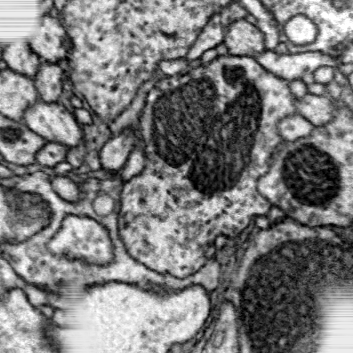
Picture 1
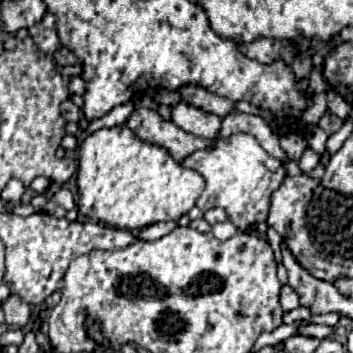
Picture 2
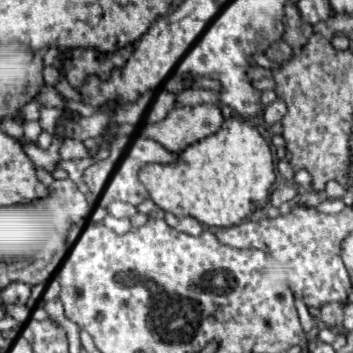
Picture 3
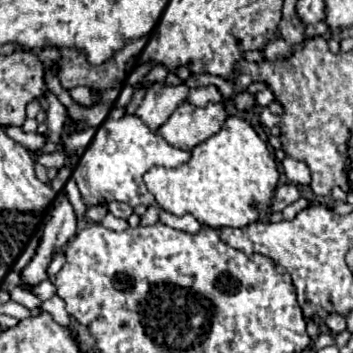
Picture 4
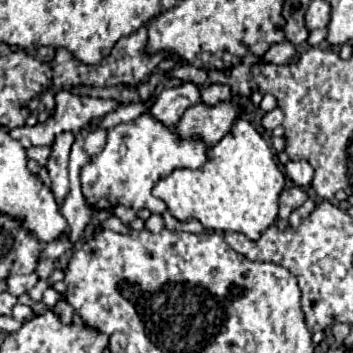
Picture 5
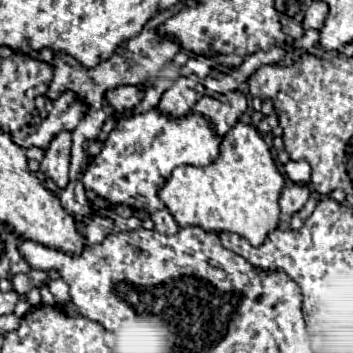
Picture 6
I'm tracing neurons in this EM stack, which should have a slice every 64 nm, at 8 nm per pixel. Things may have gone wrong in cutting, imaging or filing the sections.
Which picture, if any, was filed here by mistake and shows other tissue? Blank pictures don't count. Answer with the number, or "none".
1

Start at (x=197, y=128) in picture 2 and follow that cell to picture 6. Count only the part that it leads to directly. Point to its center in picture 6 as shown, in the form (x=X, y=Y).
(x=186, y=92)

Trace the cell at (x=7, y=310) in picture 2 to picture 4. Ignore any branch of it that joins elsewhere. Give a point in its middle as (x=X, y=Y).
(x=336, y=324)

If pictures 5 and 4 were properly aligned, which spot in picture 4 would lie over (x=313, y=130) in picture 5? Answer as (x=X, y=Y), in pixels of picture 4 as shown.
(x=310, y=128)

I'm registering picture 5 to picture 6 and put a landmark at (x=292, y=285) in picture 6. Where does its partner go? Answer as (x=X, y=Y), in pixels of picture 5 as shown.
(x=292, y=285)

